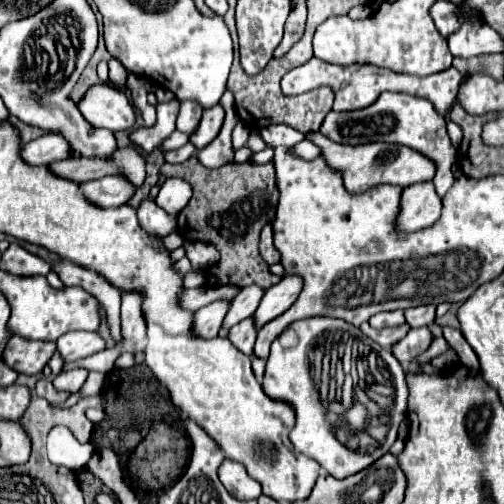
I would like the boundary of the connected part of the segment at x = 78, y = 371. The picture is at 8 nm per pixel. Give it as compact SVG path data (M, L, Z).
M76 368L68 372L57 375L53 380L53 385L58 387L59 391L68 391L68 393L76 393L84 381L86 381L88 371L84 368Z

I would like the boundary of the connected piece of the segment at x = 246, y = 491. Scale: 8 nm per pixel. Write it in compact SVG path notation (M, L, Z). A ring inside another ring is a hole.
M224 459L224 463L220 465L220 481L222 485L228 489L228 493L234 497L234 499L240 499L240 501L246 501L246 499L258 499L262 489L260 489L260 483L250 479L246 475L246 469L236 463L236 461L230 461L230 459Z

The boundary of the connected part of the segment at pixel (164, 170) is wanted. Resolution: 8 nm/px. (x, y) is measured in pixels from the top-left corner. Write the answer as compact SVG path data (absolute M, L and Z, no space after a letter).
M192 155L180 165L164 163L160 167L160 177L180 177L192 185L194 195L178 215L178 233L182 233L182 237L196 235L198 241L210 243L220 251L220 261L210 265L216 267L216 271L208 271L206 285L236 285L240 289L258 285L262 289L268 289L282 279L268 271L268 265L258 253L260 231L268 221L274 219L278 203L272 161L266 165L256 165L250 161L242 165L228 163L218 169L206 169L198 161L198 157Z

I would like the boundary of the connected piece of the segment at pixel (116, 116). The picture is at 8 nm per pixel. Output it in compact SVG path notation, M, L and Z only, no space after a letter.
M92 85L78 101L78 109L88 123L110 131L130 131L136 117L126 95L110 85Z

